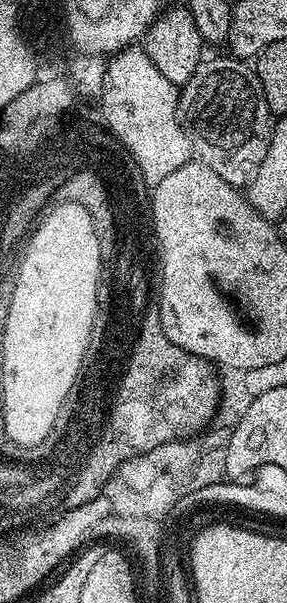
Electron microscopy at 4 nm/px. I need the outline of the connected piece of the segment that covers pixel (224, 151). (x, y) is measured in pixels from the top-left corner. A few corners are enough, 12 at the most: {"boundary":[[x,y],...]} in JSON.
{"boundary":[[199,62],[177,112],[192,156],[245,187],[271,114],[256,68]]}

